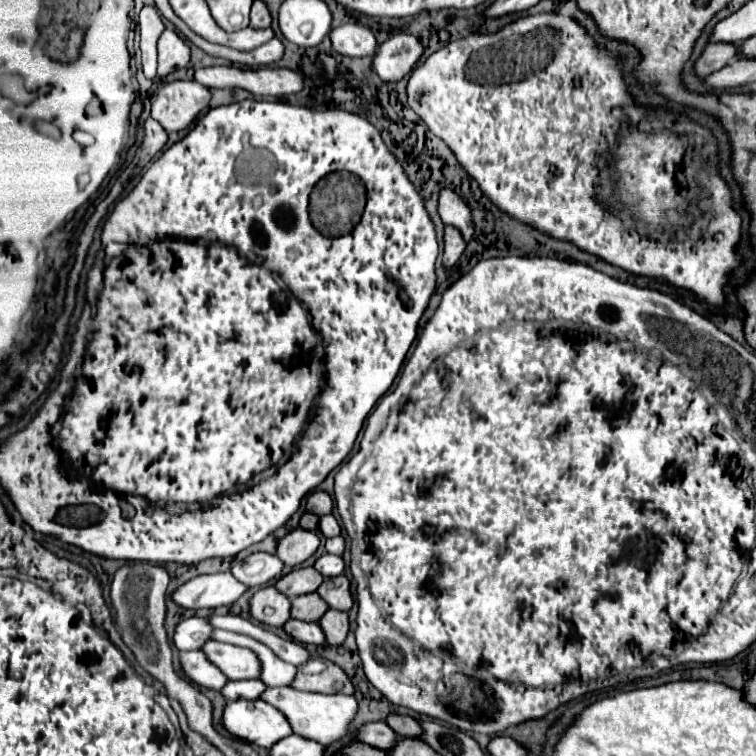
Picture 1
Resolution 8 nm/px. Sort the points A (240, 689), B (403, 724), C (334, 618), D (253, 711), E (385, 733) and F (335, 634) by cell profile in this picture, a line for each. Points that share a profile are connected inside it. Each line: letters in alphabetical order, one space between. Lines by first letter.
A
B
C F
D
E

